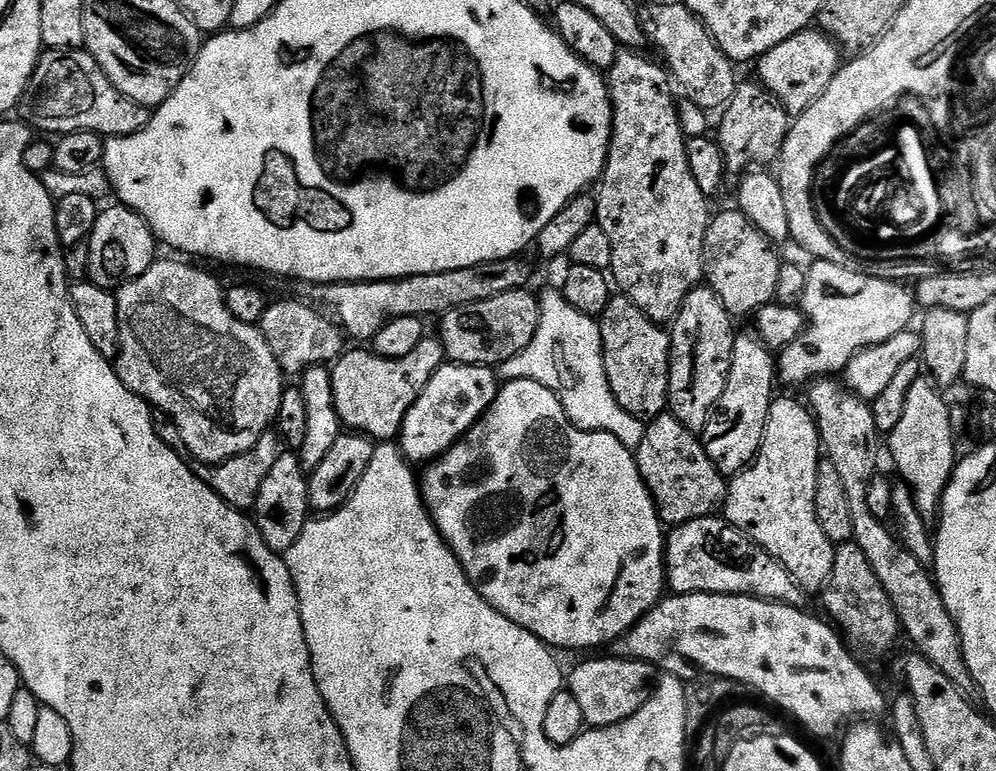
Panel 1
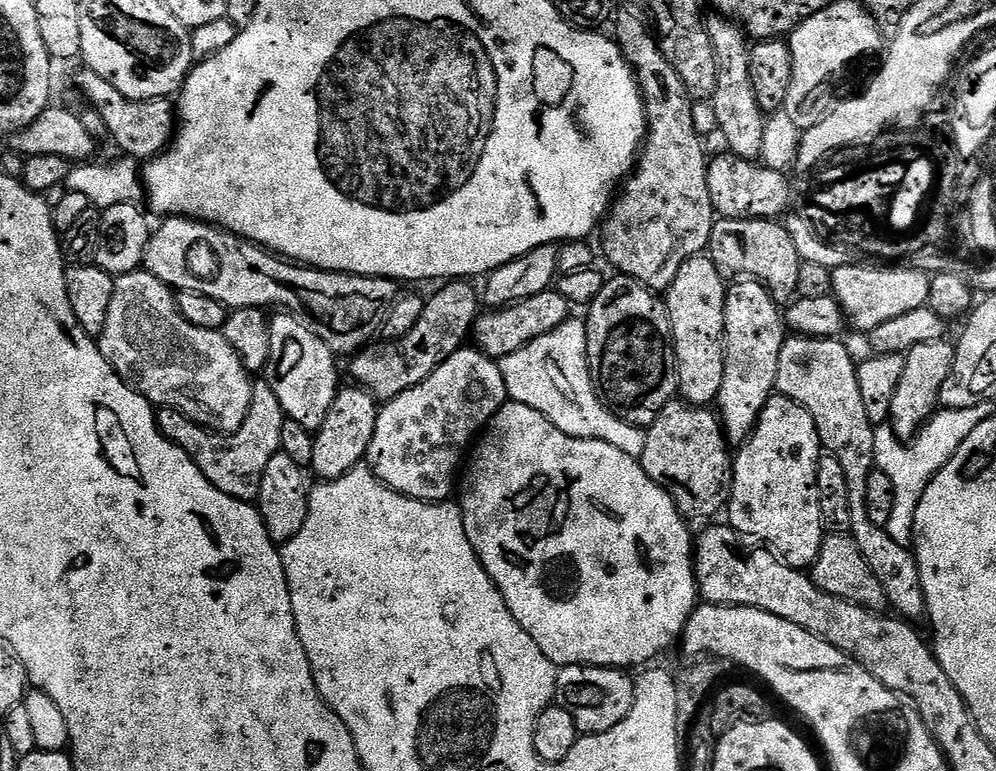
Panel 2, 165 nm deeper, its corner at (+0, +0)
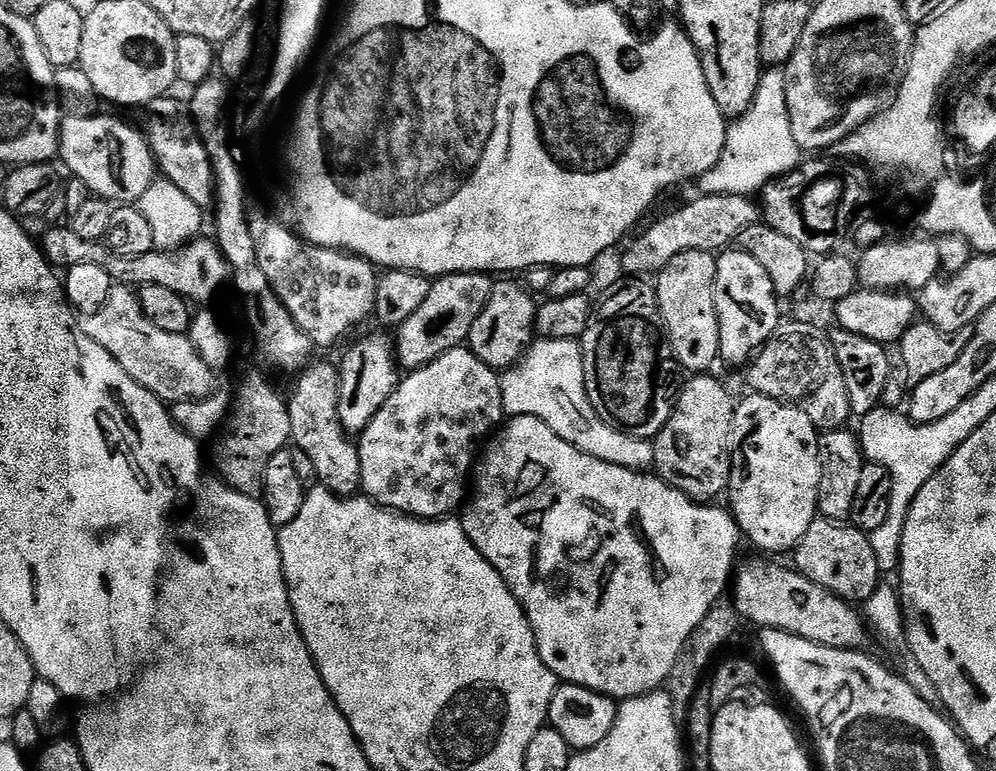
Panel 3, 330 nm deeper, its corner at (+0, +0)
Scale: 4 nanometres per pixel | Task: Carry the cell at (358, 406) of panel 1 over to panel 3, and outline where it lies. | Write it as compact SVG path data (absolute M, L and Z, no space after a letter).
M455 272L433 279L426 302L422 302L421 308L410 314L395 333L399 367L404 370L425 368L430 362L442 358L442 354L467 345L470 330L474 322L478 322L478 314L482 314L486 302L490 302L493 283L493 277L482 272Z

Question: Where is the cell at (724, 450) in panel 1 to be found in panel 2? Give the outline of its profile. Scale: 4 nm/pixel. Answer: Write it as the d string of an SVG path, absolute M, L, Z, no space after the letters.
M737 279L727 289L727 294L724 307L724 373L716 404L729 445L740 446L752 435L766 402L776 392L778 358L786 339L786 320L781 305L773 300L758 280Z

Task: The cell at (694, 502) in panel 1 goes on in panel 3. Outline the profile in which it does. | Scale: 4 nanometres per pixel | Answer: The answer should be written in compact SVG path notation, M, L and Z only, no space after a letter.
M696 374L683 381L672 416L654 437L654 472L671 488L697 502L723 497L732 477L732 434L737 401L712 374Z

